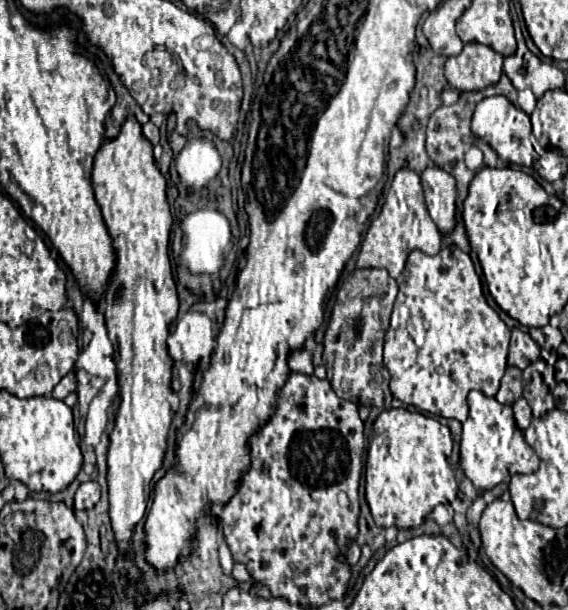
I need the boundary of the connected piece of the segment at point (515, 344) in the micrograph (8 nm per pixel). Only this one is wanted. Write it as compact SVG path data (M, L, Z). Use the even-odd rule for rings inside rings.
M512 328L508 364L524 370L530 362L534 362L538 358L540 358L540 346L530 338L530 334L520 328Z

